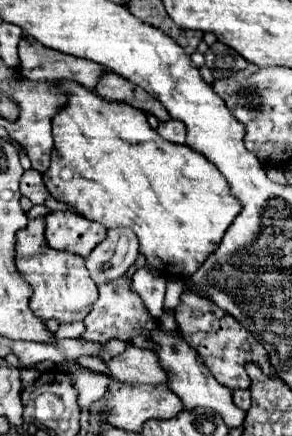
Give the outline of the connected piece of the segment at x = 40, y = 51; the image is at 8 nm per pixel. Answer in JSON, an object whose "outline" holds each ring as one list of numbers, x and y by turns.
{"outline":[[29,39,19,41,19,59,21,59,23,77,29,77,33,81,41,81,49,77,67,79,83,85,89,91,95,91,95,85,105,73,105,67,97,63,71,57,65,53,61,55,57,51,49,51,41,43]]}

